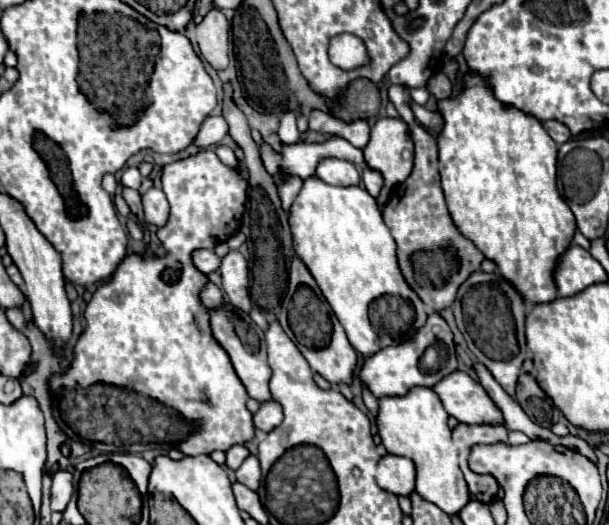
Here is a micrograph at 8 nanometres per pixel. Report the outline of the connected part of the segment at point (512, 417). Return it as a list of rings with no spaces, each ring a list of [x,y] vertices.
[[[477,363],[475,369],[477,369],[477,375],[479,375],[479,383],[483,385],[487,395],[493,399],[493,403],[503,413],[505,427],[509,431],[523,431],[529,439],[543,439],[545,431],[525,415],[525,411],[519,407],[515,397],[507,395],[507,391],[503,391],[503,387],[493,379],[493,375],[483,365]]]

